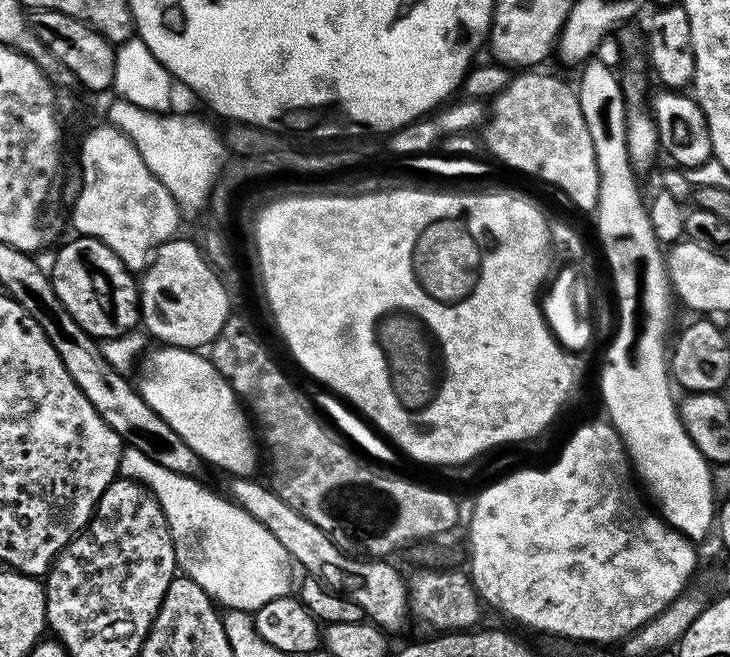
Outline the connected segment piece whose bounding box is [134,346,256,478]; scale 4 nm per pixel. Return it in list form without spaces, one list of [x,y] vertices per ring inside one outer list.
[[[156,346],[153,352],[145,351],[138,360],[140,369],[137,370],[136,376],[134,375],[134,387],[143,400],[171,426],[174,434],[178,434],[178,438],[182,438],[182,442],[186,442],[190,450],[196,452],[205,465],[213,464],[214,467],[229,472],[229,477],[232,478],[251,477],[256,468],[256,448],[252,445],[254,432],[250,427],[249,417],[236,399],[232,387],[218,374],[211,359],[204,357],[203,360],[200,356],[203,355],[199,351],[171,346]]]

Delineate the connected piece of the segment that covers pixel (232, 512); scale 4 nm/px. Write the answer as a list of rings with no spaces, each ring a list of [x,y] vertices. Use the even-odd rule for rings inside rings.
[[[125,447],[121,451],[119,475],[144,485],[156,497],[160,509],[166,514],[166,522],[177,549],[182,550],[183,571],[217,605],[225,604],[228,608],[237,608],[240,611],[237,613],[240,614],[255,614],[262,606],[266,606],[266,602],[282,598],[293,591],[294,561],[282,546],[282,542],[278,542],[278,538],[274,538],[274,534],[270,534],[266,526],[262,526],[253,516],[246,514],[246,510],[242,510],[231,499],[223,500],[222,497],[215,496],[198,484],[200,482],[193,477],[174,474],[172,470],[166,470],[166,466],[158,466],[158,462],[154,462],[137,448]]]

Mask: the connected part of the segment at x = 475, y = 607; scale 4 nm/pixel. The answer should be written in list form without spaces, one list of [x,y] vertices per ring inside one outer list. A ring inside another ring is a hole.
[[[424,566],[416,570],[412,577],[410,575],[407,577],[408,610],[411,619],[432,628],[428,630],[436,634],[475,629],[481,623],[479,620],[482,601],[472,587],[469,573],[444,567]]]

